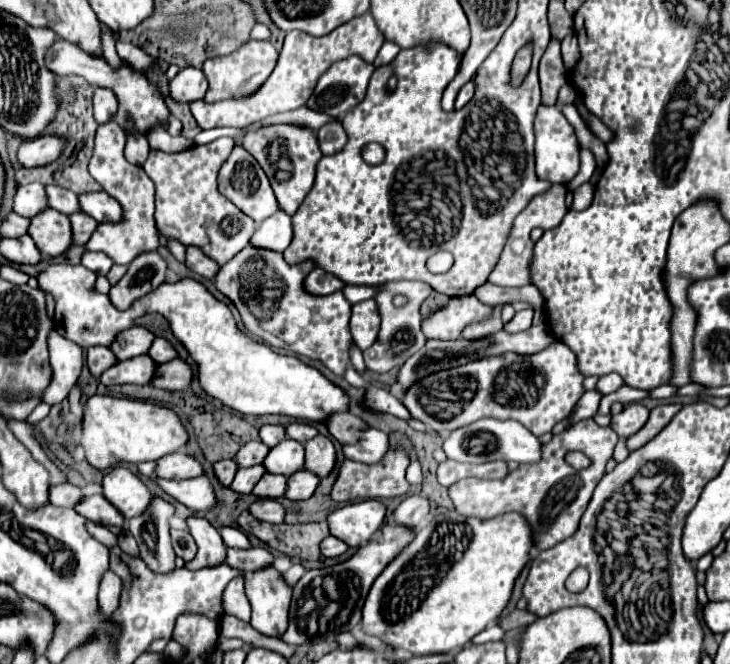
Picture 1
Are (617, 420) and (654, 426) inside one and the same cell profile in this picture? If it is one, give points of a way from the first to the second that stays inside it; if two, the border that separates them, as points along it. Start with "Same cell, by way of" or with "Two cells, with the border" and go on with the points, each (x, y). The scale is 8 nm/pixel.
Two cells, with the border (627, 438), (644, 427), (648, 422), (650, 410)

